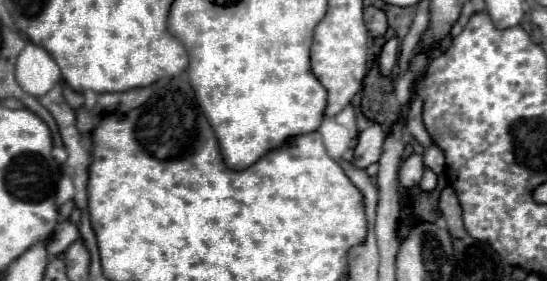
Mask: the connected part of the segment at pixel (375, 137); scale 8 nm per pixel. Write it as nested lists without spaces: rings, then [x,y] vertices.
[[[372,124],[358,136],[358,146],[354,150],[354,164],[358,168],[368,168],[370,164],[380,160],[382,144],[384,144],[384,130],[380,124]]]

